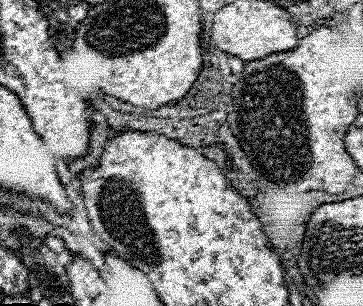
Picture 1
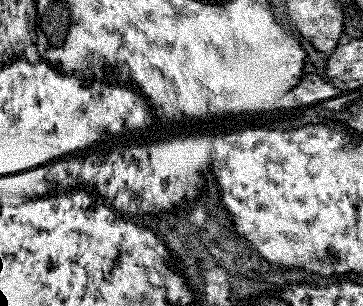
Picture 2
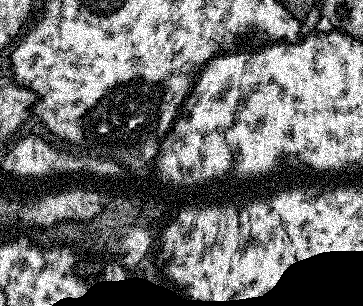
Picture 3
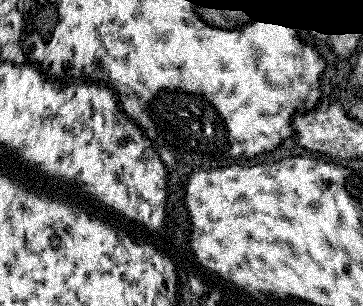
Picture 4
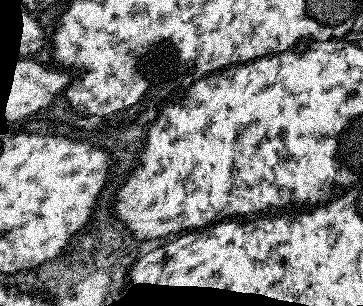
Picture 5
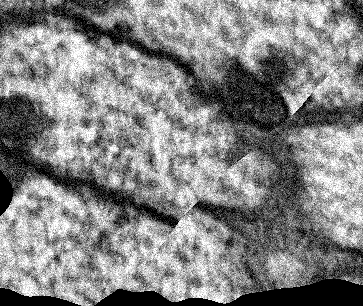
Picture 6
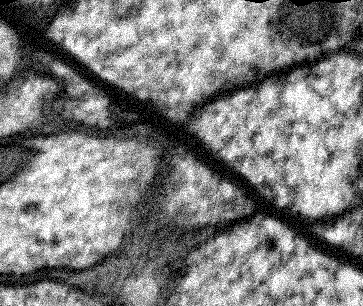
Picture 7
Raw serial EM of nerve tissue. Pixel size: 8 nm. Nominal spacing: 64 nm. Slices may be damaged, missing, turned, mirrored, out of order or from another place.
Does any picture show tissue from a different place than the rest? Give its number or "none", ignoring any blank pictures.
1

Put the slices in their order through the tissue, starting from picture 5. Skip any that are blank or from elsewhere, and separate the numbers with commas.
5, 6, 7, 3, 2, 4

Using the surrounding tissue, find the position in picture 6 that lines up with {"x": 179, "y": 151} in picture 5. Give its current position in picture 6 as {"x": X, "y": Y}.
{"x": 207, "y": 146}

